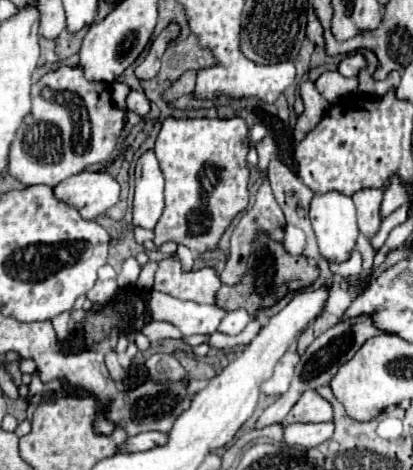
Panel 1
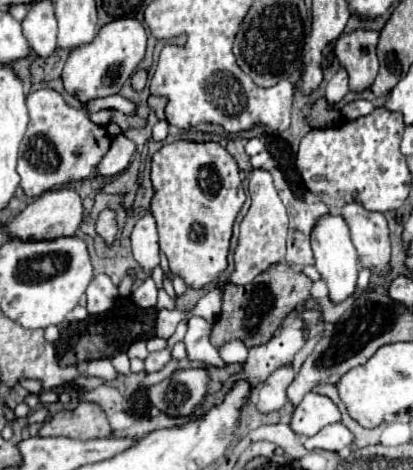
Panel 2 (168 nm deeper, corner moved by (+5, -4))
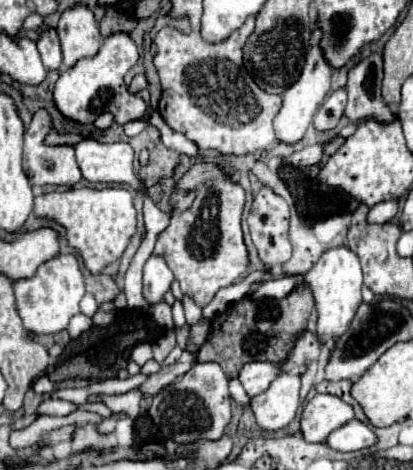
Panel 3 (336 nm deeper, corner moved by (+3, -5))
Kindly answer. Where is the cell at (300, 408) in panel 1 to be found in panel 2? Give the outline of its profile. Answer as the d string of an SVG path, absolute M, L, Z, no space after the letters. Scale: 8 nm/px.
M309 392L295 408L291 418L291 428L299 436L315 436L323 426L339 420L341 420L341 412L327 396Z

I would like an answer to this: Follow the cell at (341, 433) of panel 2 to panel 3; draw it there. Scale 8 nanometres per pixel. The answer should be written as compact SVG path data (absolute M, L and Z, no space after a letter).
M357 419L345 423L345 427L337 427L337 431L333 431L333 435L329 435L327 439L327 445L337 451L357 451L371 447L373 443L375 433L371 431L371 427L363 425Z

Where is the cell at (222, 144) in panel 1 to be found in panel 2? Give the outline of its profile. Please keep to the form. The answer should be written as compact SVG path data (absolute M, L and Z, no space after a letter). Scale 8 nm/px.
M173 142L163 146L151 162L151 180L155 188L155 196L151 200L151 214L155 216L159 230L159 246L161 252L169 260L169 268L175 276L183 278L189 288L201 290L207 284L215 282L221 272L227 268L229 242L233 234L233 222L245 204L245 190L241 184L241 174L235 158L221 148L217 142Z

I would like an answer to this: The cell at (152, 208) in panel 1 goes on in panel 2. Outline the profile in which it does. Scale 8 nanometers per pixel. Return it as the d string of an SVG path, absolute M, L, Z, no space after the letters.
M151 214L139 218L131 234L133 256L143 268L143 272L151 274L155 266L159 266L159 242L157 242L157 228L155 218Z

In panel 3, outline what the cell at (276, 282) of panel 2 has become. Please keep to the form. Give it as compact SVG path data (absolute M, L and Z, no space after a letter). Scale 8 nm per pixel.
M253 283L249 295L229 307L223 315L211 321L211 337L199 351L199 361L217 361L229 377L239 375L239 369L249 361L283 361L295 337L305 331L309 315L315 307L313 293L307 283L297 285L283 299L253 299L251 295L261 283Z

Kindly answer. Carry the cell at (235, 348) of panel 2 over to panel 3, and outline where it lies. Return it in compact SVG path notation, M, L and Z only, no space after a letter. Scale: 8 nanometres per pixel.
M253 361L253 363L245 363L245 367L239 373L239 381L243 383L245 391L249 397L259 395L261 391L265 391L269 387L269 383L279 375L281 371L277 369L275 363L267 363L267 361Z

